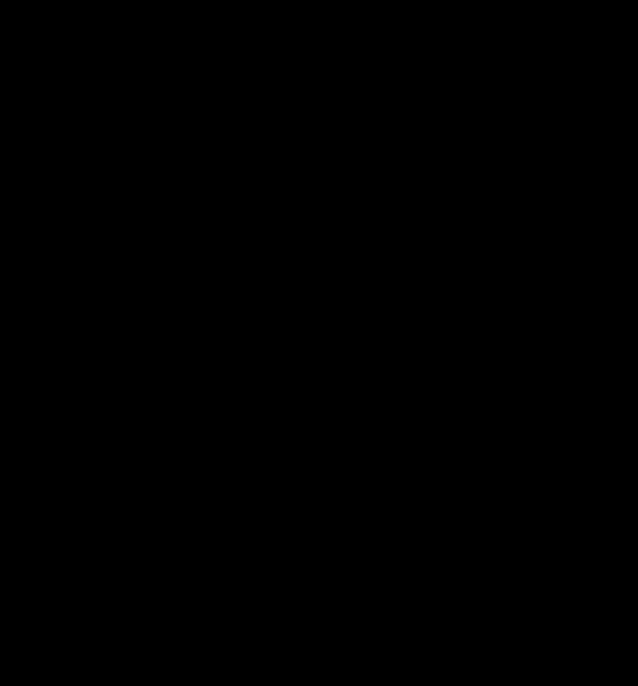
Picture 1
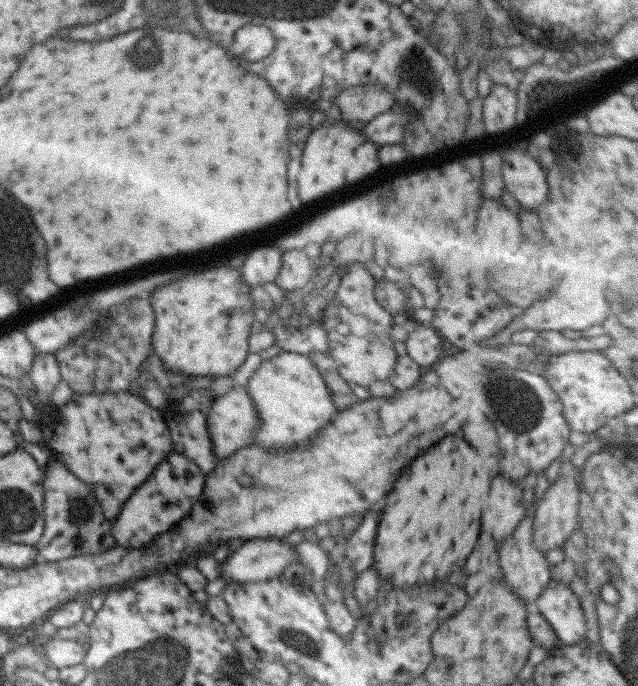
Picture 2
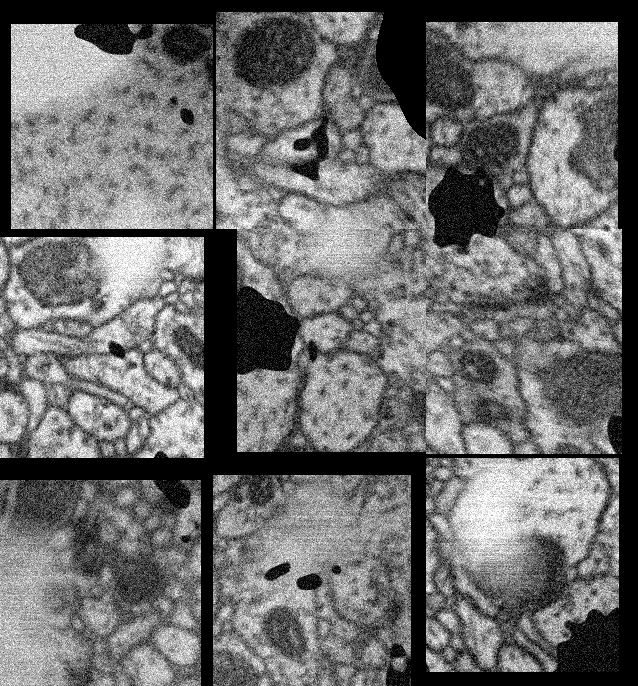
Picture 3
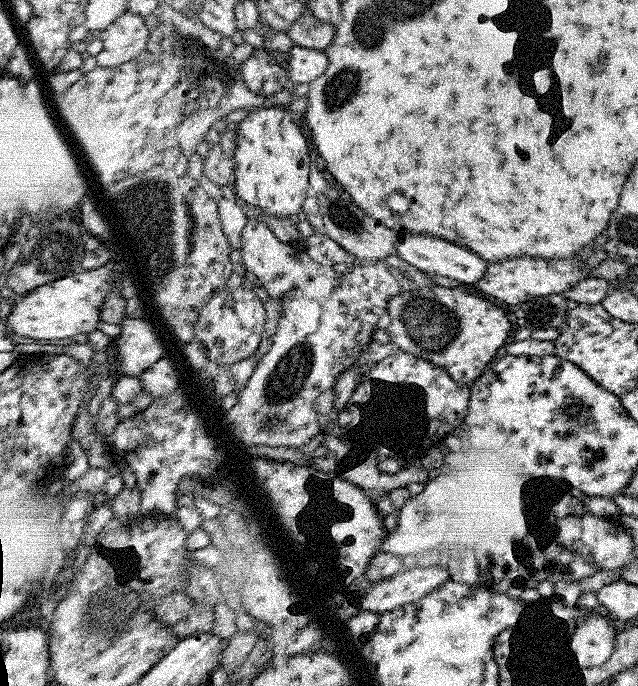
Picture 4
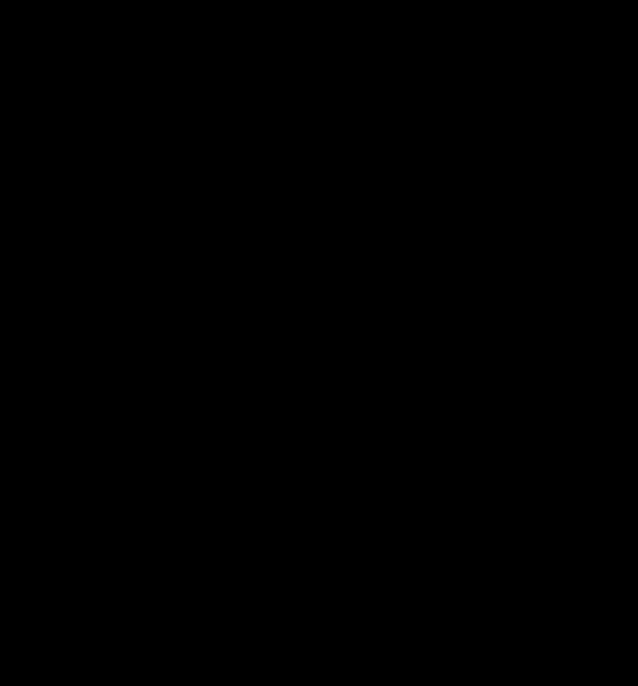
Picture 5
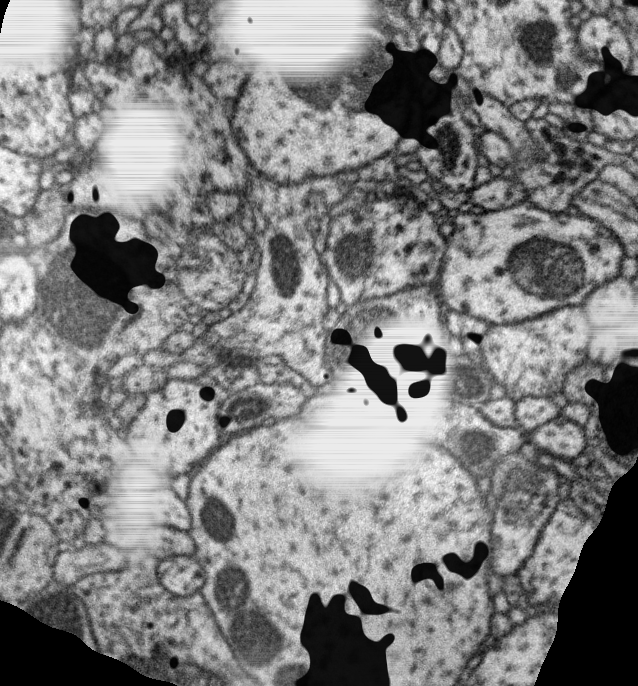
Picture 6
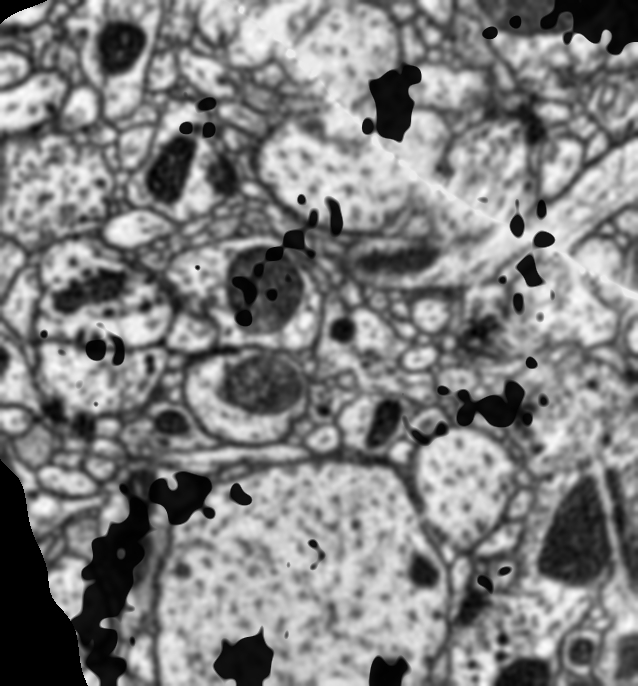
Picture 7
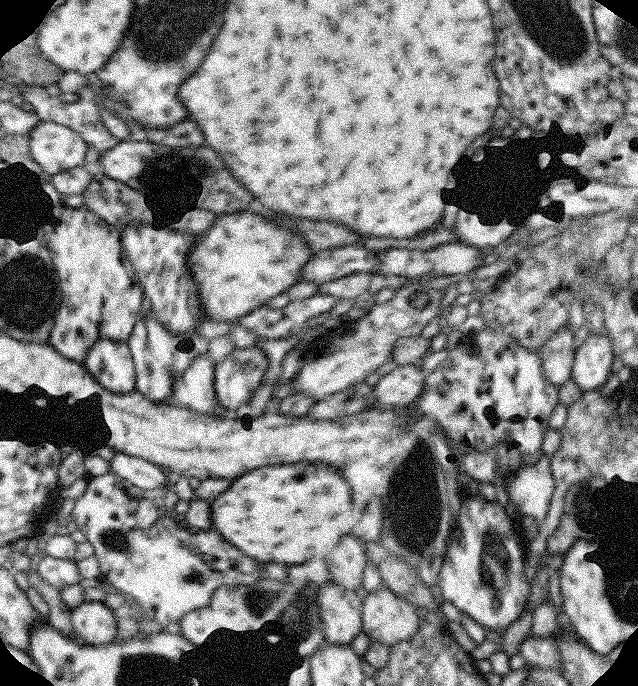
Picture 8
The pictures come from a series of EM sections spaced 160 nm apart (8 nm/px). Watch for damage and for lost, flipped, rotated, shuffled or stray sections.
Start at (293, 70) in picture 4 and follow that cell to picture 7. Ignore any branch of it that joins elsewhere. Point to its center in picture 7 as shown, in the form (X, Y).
(506, 537)

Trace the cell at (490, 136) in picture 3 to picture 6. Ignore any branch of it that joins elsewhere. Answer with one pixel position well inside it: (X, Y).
(455, 377)

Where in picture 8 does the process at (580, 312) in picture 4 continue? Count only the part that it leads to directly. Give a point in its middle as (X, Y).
(97, 280)

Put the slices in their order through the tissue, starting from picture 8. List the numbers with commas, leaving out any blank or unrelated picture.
8, 2, 7, 3, 6, 4

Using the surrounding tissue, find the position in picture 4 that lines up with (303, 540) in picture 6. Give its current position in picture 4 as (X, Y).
(436, 94)

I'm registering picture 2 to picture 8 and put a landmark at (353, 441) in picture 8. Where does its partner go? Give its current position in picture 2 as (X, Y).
(441, 397)

